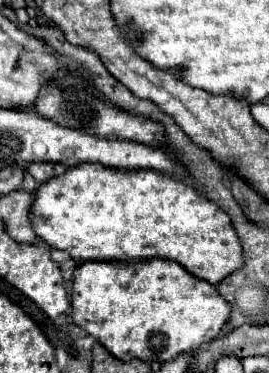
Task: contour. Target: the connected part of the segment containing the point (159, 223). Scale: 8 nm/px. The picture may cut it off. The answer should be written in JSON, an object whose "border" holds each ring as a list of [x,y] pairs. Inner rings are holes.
{"border":[[[79,163],[75,167],[67,167],[63,175],[51,177],[37,187],[31,201],[29,221],[39,239],[43,239],[49,247],[67,251],[77,263],[89,259],[139,261],[163,257],[177,261],[191,275],[213,285],[243,265],[241,243],[229,217],[185,181],[151,169],[113,169],[99,163]]]}

